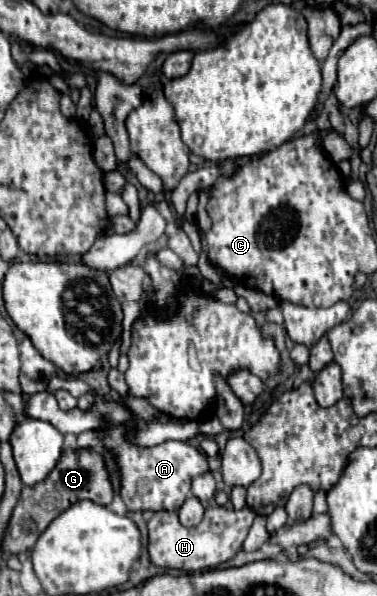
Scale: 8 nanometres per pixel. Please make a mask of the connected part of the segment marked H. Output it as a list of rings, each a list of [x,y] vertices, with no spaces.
[[[214,507],[206,509],[204,519],[196,527],[184,527],[178,521],[176,513],[158,511],[148,521],[148,553],[150,561],[158,567],[174,567],[184,571],[200,571],[216,567],[224,561],[236,557],[242,549],[242,543],[256,519],[256,513],[250,507],[242,509],[228,509],[228,507]]]

